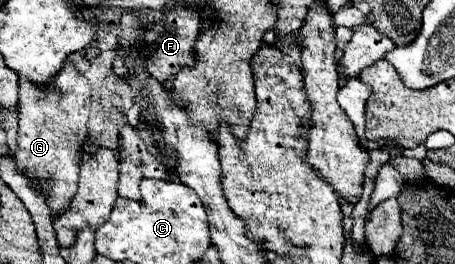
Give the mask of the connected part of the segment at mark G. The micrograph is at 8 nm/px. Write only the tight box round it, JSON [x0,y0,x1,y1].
[16,64,90,214]

